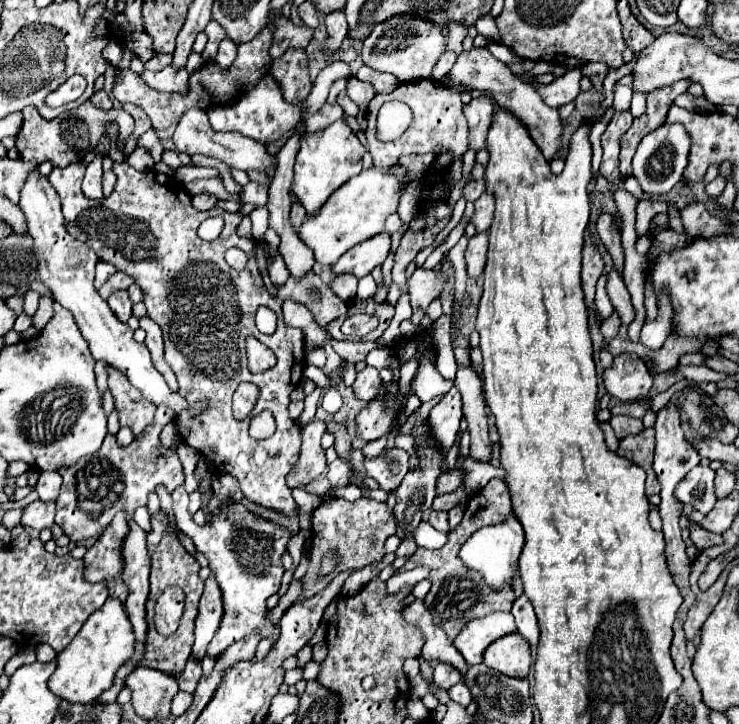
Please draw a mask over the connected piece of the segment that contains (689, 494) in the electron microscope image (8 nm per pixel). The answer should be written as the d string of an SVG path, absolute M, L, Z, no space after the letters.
M707 464L695 466L683 482L679 482L677 498L683 504L693 504L695 510L707 514L713 504L715 504L715 494L713 494L713 478L715 470L711 470Z

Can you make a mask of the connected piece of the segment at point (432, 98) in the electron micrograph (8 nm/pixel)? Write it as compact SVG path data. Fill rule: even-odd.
M423 80L423 82L405 82L405 84L399 84L395 92L383 96L383 94L377 94L373 98L373 110L383 106L383 102L387 100L401 100L405 104L411 106L413 110L413 122L411 126L405 130L405 134L393 142L379 142L375 138L375 124L371 122L371 104L367 108L367 120L369 120L369 126L365 130L365 138L367 138L367 144L369 144L369 152L373 156L373 164L375 166L391 166L395 164L395 160L403 154L427 154L435 148L441 148L441 150L453 150L453 158L455 156L461 156L467 152L469 144L467 144L467 120L461 112L461 96L457 90L451 90L447 88L445 84L441 82L435 82L435 80Z

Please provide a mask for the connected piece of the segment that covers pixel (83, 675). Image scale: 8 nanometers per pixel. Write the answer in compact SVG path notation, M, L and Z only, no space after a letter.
M109 598L99 610L95 610L79 634L57 654L57 670L49 680L51 692L63 700L77 704L91 704L101 692L111 688L117 670L133 656L135 632L129 622L127 610L119 598Z

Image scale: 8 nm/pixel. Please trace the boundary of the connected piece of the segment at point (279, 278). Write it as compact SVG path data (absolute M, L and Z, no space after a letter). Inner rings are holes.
M278 250L272 258L268 271L272 283L276 286L284 284L289 277L289 272Z

